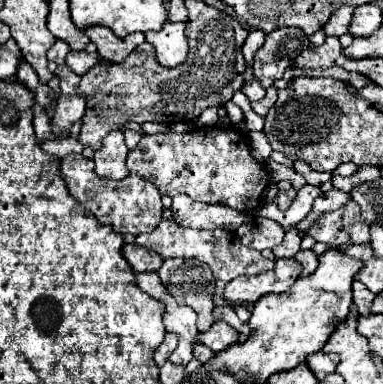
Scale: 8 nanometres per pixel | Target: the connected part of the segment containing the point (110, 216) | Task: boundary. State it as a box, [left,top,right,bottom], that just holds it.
[62,155,162,233]

